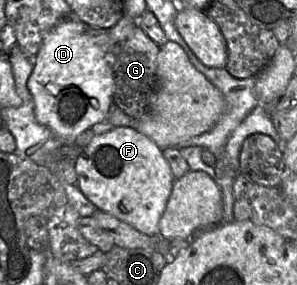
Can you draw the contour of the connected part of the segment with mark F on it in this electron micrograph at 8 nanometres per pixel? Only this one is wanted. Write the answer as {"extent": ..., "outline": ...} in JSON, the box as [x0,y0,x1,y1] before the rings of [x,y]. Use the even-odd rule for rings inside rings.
{"extent":[75,127,175,235],"outline":[[[114,127],[95,136],[75,159],[77,187],[97,209],[115,216],[149,235],[159,234],[159,221],[171,195],[175,178],[158,147],[130,127]]]}

